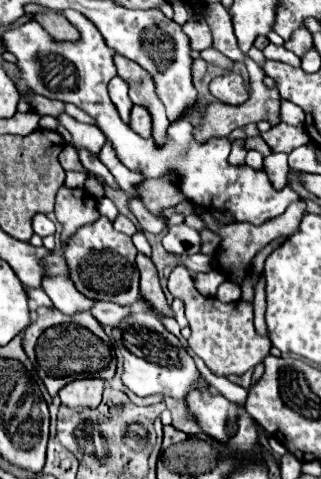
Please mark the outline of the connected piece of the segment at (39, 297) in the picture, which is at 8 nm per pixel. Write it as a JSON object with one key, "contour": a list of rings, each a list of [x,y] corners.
{"contour":[[[26,288],[28,290],[28,305],[31,312],[35,312],[40,306],[46,306],[46,308],[54,308],[52,300],[46,296],[44,290],[32,290],[32,288]]]}

